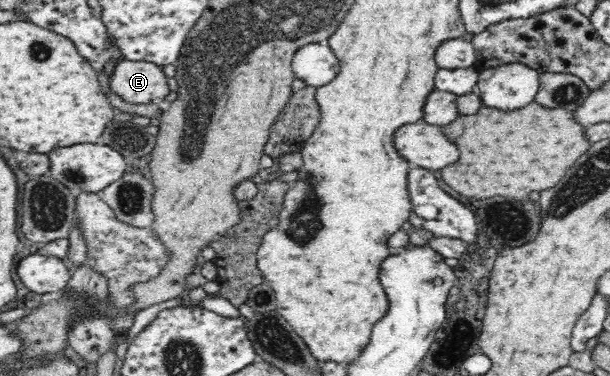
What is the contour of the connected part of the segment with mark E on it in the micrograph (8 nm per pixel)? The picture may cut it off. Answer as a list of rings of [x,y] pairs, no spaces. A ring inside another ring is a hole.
[[[120,58],[108,78],[109,89],[125,103],[157,105],[169,93],[161,66]]]

